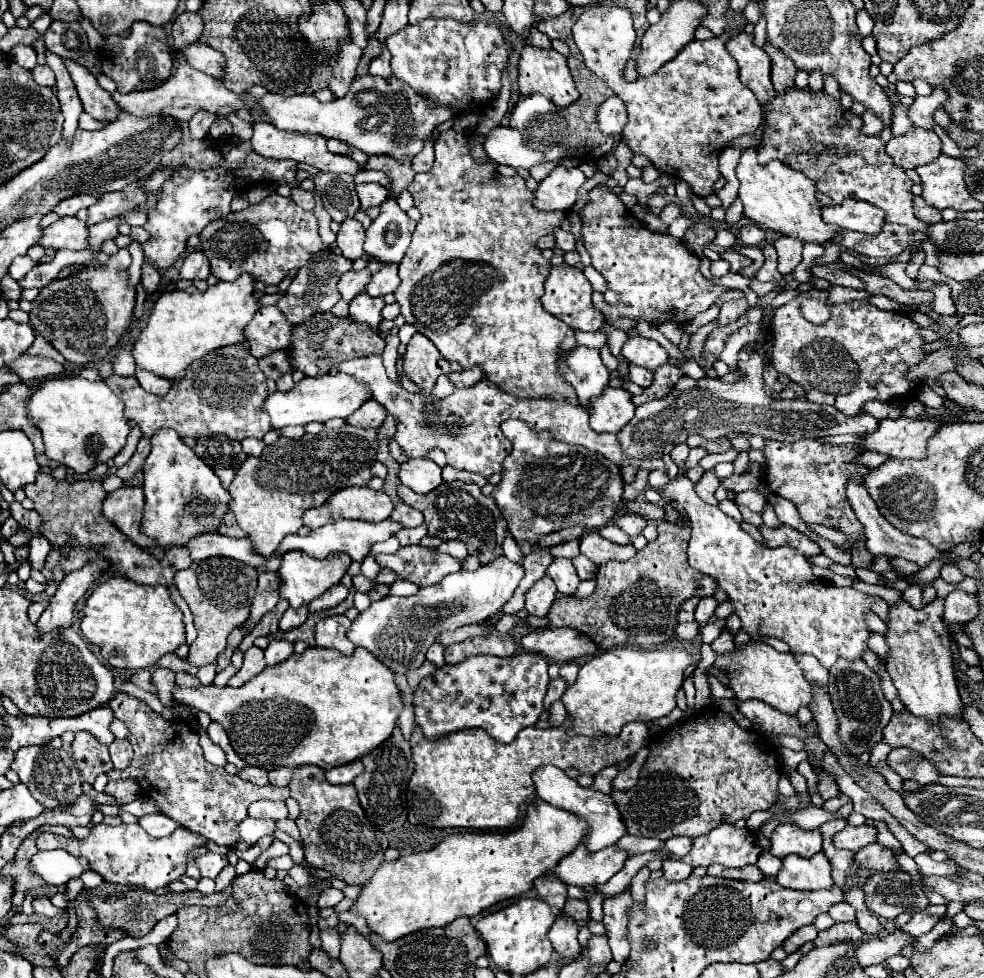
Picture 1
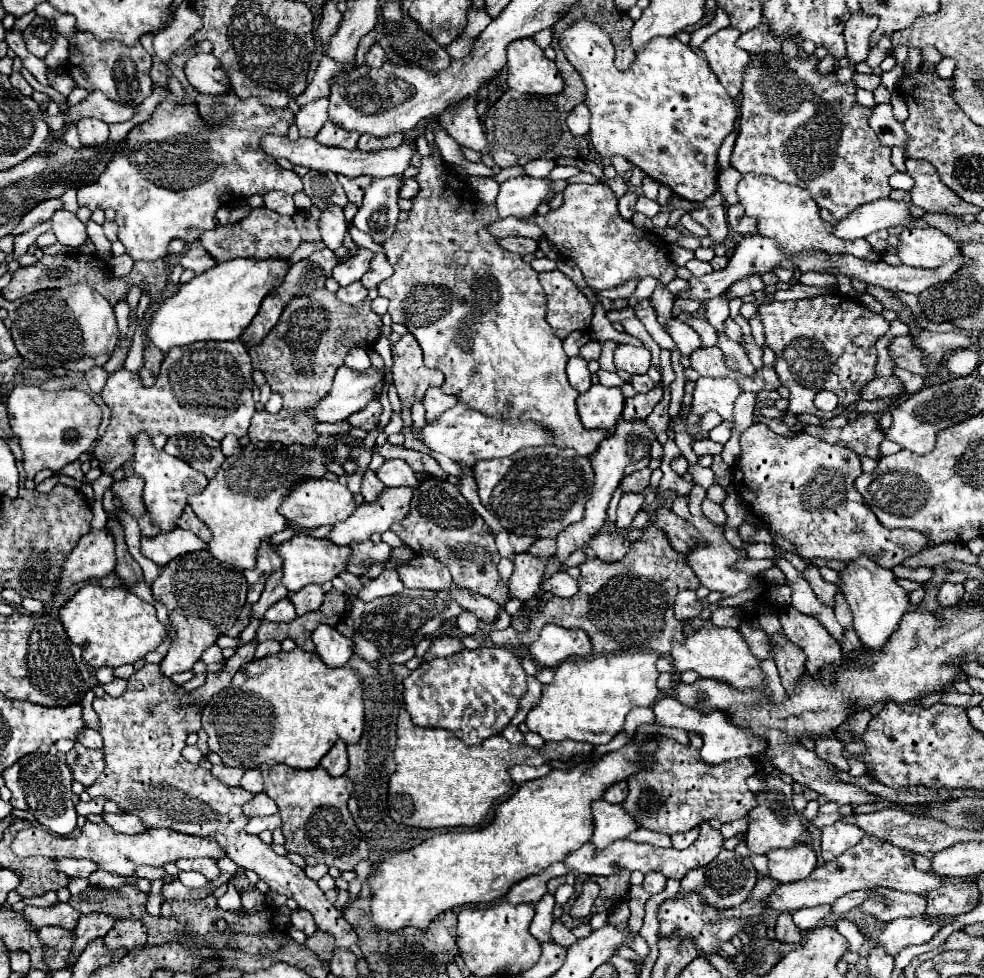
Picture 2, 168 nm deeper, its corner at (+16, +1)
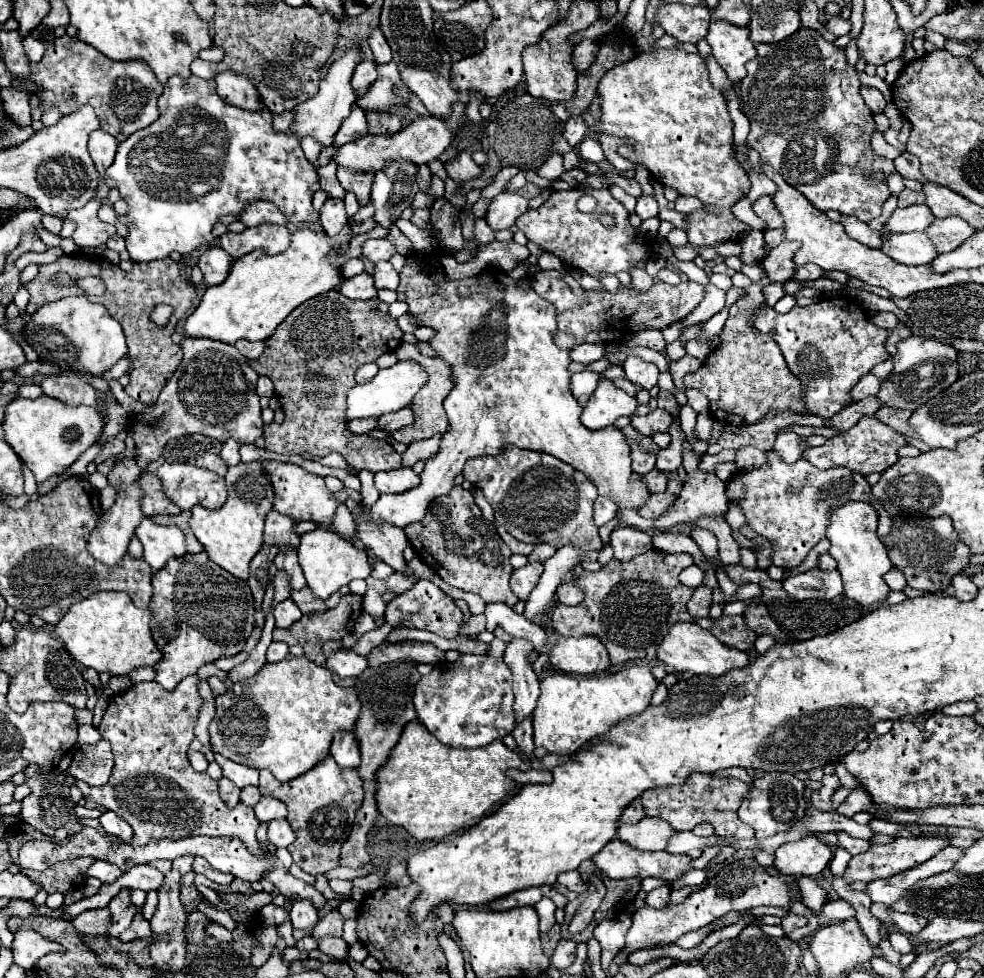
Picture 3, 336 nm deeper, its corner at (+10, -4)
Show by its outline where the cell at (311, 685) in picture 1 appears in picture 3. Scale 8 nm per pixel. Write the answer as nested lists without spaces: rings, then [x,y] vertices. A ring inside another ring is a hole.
[[[288,655],[286,659],[282,659],[280,663],[266,663],[254,677],[248,677],[244,681],[238,681],[230,691],[226,691],[224,695],[216,697],[216,715],[214,719],[210,721],[210,739],[212,739],[212,749],[214,753],[220,753],[240,765],[246,765],[246,767],[254,767],[254,769],[268,769],[272,771],[272,775],[278,779],[278,781],[290,781],[290,779],[296,779],[304,773],[308,773],[310,769],[314,769],[322,759],[328,757],[330,753],[330,745],[332,745],[332,737],[336,731],[354,731],[356,727],[356,721],[358,721],[358,715],[360,715],[360,701],[358,701],[358,695],[356,695],[356,689],[354,687],[340,687],[334,683],[332,679],[332,671],[326,669],[326,667],[320,667],[320,665],[314,665],[310,659],[306,657],[294,657],[294,655]]]

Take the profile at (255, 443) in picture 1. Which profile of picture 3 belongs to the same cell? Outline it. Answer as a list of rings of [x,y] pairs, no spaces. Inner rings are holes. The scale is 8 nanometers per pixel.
[[[230,439],[230,441],[224,443],[220,457],[226,465],[238,465],[240,463],[240,453],[238,451],[240,451],[240,443],[236,439]]]

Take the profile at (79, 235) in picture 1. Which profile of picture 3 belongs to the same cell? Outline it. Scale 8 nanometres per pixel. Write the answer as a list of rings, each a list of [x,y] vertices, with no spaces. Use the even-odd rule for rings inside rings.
[[[88,201],[82,209],[72,209],[68,213],[68,219],[76,223],[76,229],[72,233],[72,241],[78,247],[98,247],[104,245],[106,239],[116,231],[114,225],[102,223],[96,213],[100,209],[100,201]]]

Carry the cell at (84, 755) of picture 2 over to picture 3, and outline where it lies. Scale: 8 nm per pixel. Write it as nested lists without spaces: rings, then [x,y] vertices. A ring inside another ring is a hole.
[[[102,739],[96,745],[78,747],[68,771],[78,781],[84,781],[92,787],[100,787],[108,783],[112,765],[114,765],[114,757],[110,751],[110,743]]]

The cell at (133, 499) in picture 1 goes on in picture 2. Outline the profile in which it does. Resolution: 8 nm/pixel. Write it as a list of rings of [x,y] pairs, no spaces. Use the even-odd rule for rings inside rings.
[[[128,476],[120,482],[114,482],[112,484],[112,490],[114,494],[122,500],[124,504],[124,510],[134,516],[142,528],[142,536],[156,536],[160,530],[152,524],[152,518],[148,516],[148,510],[144,508],[144,502],[142,502],[142,490],[144,490],[144,480],[140,480],[140,476]]]

